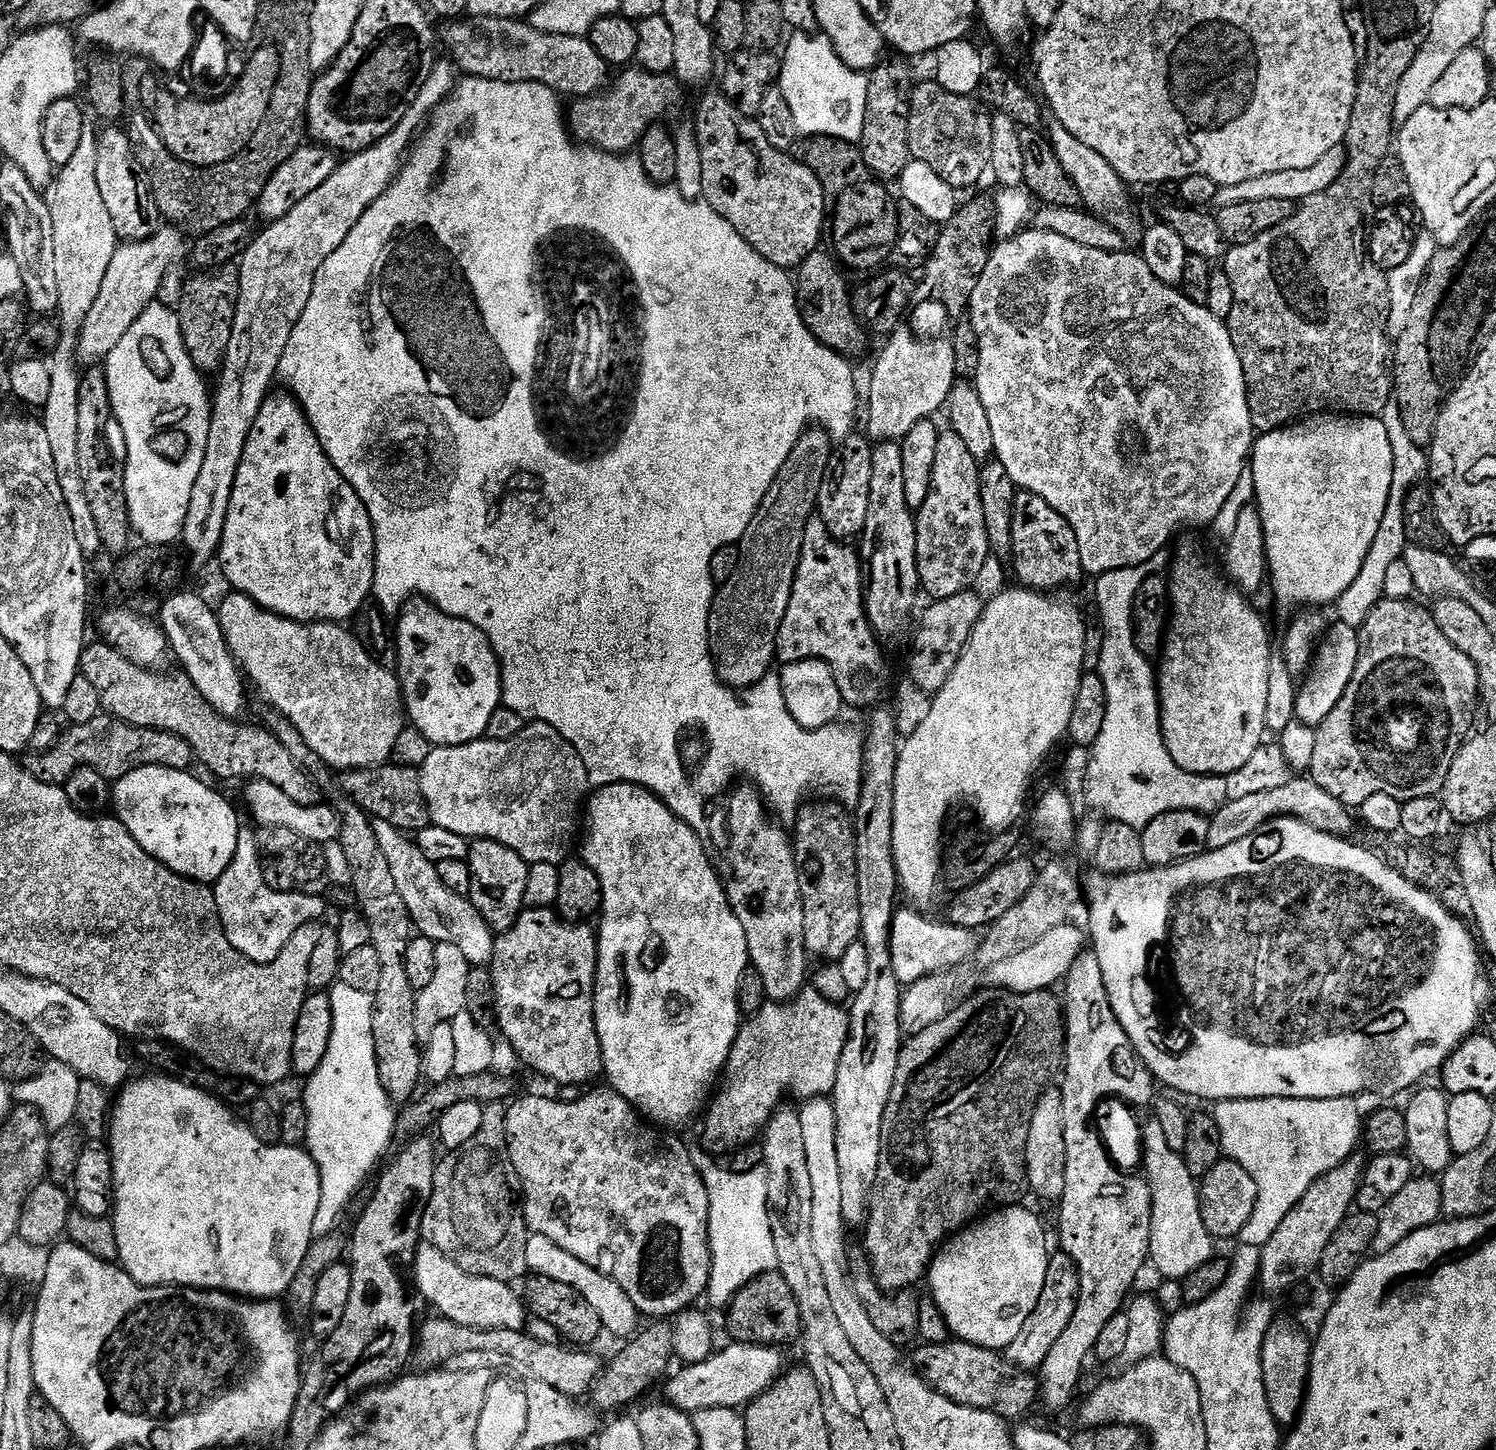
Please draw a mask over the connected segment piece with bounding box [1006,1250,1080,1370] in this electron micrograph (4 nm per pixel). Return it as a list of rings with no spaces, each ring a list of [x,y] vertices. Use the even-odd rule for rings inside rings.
[[[1056,1250],[1048,1257],[1046,1270],[1046,1286],[1042,1286],[1042,1298],[1038,1298],[1038,1306],[1034,1306],[1034,1314],[1026,1318],[1026,1326],[1018,1330],[1018,1338],[1010,1342],[1006,1349],[1009,1364],[1020,1370],[1039,1370],[1044,1364],[1046,1354],[1050,1354],[1050,1346],[1062,1338],[1062,1330],[1070,1326],[1070,1318],[1076,1309],[1076,1294],[1080,1291],[1080,1276],[1076,1273],[1076,1264],[1063,1250]]]

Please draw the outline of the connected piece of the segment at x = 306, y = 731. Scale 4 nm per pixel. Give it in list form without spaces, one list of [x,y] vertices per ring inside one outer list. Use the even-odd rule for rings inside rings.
[[[235,590],[229,591],[229,596],[225,598],[221,604],[218,604],[218,615],[220,625],[224,631],[226,642],[230,646],[233,656],[236,657],[237,664],[240,665],[243,675],[247,677],[252,684],[269,700],[271,707],[275,711],[281,712],[287,716],[288,720],[298,730],[298,734],[302,734],[302,738],[306,738],[306,744],[312,750],[317,752],[324,759],[329,769],[351,770],[354,768],[377,768],[380,764],[389,763],[392,760],[392,751],[394,750],[394,742],[398,742],[398,734],[402,734],[402,730],[406,727],[406,709],[404,707],[404,693],[400,686],[397,673],[392,672],[381,661],[377,660],[351,631],[348,632],[343,623],[340,622],[305,622],[303,620],[291,620],[286,616],[279,616],[274,612],[267,612],[260,607],[258,602],[254,602],[246,594]]]

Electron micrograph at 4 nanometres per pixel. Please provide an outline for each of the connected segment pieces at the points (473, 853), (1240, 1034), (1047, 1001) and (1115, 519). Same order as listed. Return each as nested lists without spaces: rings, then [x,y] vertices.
[[[493,840],[471,841],[468,850],[468,865],[472,875],[472,905],[482,914],[482,918],[492,927],[493,933],[499,934],[510,930],[518,922],[526,905],[526,878],[529,864],[525,862],[510,846]]]
[[[1280,816],[1277,820],[1266,822],[1254,834],[1242,838],[1242,842],[1234,842],[1222,850],[1205,850],[1201,856],[1195,856],[1192,860],[1183,860],[1180,864],[1172,864],[1168,868],[1145,867],[1139,872],[1131,872],[1125,876],[1105,876],[1095,874],[1086,880],[1086,904],[1092,909],[1088,912],[1087,931],[1090,933],[1090,944],[1096,953],[1098,962],[1102,962],[1102,978],[1106,978],[1106,990],[1110,994],[1110,1006],[1114,1006],[1114,1014],[1118,1022],[1122,1022],[1122,1030],[1130,1038],[1134,1050],[1140,1056],[1140,1062],[1151,1070],[1153,1077],[1161,1085],[1173,1088],[1176,1092],[1185,1092],[1188,1096],[1197,1096],[1200,1100],[1269,1100],[1270,1098],[1294,1098],[1295,1100],[1333,1100],[1343,1096],[1359,1097],[1359,1092],[1377,1092],[1380,1096],[1396,1096],[1399,1092],[1407,1093],[1415,1089],[1417,1085],[1427,1078],[1431,1072],[1439,1073],[1444,1063],[1450,1058],[1454,1049],[1477,1031],[1476,1023],[1480,1020],[1480,954],[1478,940],[1468,933],[1468,928],[1463,919],[1453,916],[1446,911],[1444,904],[1438,902],[1438,898],[1431,896],[1426,890],[1422,890],[1417,884],[1411,884],[1397,872],[1391,863],[1388,864],[1380,856],[1351,844],[1343,835],[1331,836],[1328,832],[1314,830],[1301,820],[1295,820],[1293,816]]]
[[[985,987],[984,992],[980,992],[977,996],[969,998],[965,1004],[957,1003],[952,1011],[946,1014],[946,1018],[942,1018],[938,1022],[934,1022],[930,1026],[926,1026],[926,1030],[909,1035],[903,1041],[900,1049],[900,1057],[898,1058],[898,1070],[894,1074],[894,1086],[890,1090],[890,1102],[886,1106],[886,1114],[882,1118],[882,1150],[880,1151],[880,1161],[878,1162],[878,1174],[876,1181],[872,1187],[872,1194],[868,1202],[868,1214],[866,1223],[863,1225],[862,1231],[865,1232],[863,1251],[866,1253],[869,1264],[872,1265],[872,1274],[879,1282],[885,1293],[902,1292],[911,1289],[912,1284],[916,1284],[925,1279],[928,1274],[928,1265],[932,1263],[932,1257],[936,1255],[938,1249],[953,1234],[961,1231],[965,1226],[973,1223],[981,1214],[987,1213],[989,1210],[999,1210],[1005,1206],[1012,1206],[1017,1203],[1016,1200],[1020,1196],[1020,1191],[1026,1188],[1026,1138],[1030,1138],[1030,1118],[1034,1118],[1034,1106],[1040,1101],[1040,1096],[1049,1087],[1048,1084],[1052,1080],[1052,1075],[1057,1075],[1058,1069],[1061,1067],[1064,1059],[1064,1041],[1066,1033],[1064,1030],[1064,1014],[1062,1011],[1062,1000],[1055,991],[1045,990],[1042,992],[1006,992],[1003,988]]]
[[[1035,227],[999,242],[1000,245],[997,243],[991,249],[970,301],[970,321],[977,331],[980,351],[974,383],[982,398],[982,406],[986,406],[990,430],[994,430],[995,459],[1006,466],[1017,489],[1046,498],[1046,502],[1050,502],[1050,506],[1070,522],[1070,530],[1074,530],[1074,538],[1078,538],[1082,569],[1087,575],[1089,572],[1089,577],[1142,566],[1165,551],[1164,547],[1179,528],[1213,524],[1218,518],[1218,510],[1226,506],[1226,498],[1234,494],[1234,486],[1238,486],[1238,478],[1242,478],[1249,463],[1254,429],[1248,405],[1248,387],[1227,323],[1214,318],[1205,305],[1190,302],[1179,287],[1159,281],[1135,251],[1090,250],[1090,246],[1070,242],[1070,238],[1062,238],[1062,234],[1050,234]]]

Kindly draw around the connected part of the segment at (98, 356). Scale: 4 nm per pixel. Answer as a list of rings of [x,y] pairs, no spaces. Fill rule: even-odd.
[[[161,226],[150,238],[124,242],[117,247],[102,281],[97,301],[82,326],[80,344],[77,346],[81,365],[97,365],[110,355],[114,346],[118,346],[118,342],[126,338],[126,330],[130,330],[130,326],[134,326],[140,315],[159,297],[156,295],[159,294],[172,263],[179,258],[180,247],[184,244],[184,236],[180,232],[183,231],[176,226]]]

